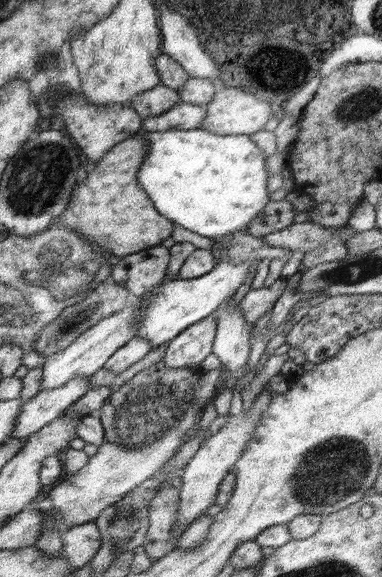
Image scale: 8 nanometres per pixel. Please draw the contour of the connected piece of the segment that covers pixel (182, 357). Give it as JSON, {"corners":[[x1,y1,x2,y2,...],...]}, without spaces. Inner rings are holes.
{"corners":[[210,314,178,334,173,341,168,341,163,358,166,366,189,368,199,365,212,352,216,330,216,316]]}

